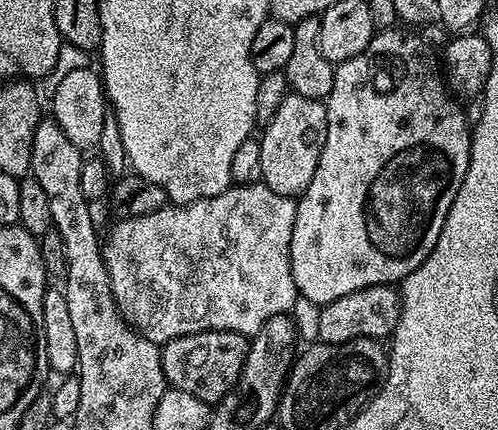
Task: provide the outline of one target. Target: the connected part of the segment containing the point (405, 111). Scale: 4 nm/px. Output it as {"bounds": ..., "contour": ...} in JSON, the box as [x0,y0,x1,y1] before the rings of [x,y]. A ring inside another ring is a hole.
{"bounds":[291,27,472,307],"contour":[[[399,27],[376,32],[375,38],[371,40],[369,47],[365,47],[365,51],[361,51],[361,55],[353,55],[353,59],[342,62],[336,68],[333,91],[325,98],[327,107],[325,147],[321,151],[317,171],[313,171],[313,179],[309,179],[309,187],[298,198],[295,206],[291,270],[298,296],[302,300],[304,297],[305,300],[312,301],[315,307],[322,307],[333,299],[341,299],[341,295],[349,295],[365,287],[402,282],[413,270],[421,267],[423,260],[433,252],[441,235],[441,227],[449,215],[449,207],[457,191],[461,191],[461,179],[465,179],[465,171],[469,171],[472,126],[467,123],[464,106],[462,104],[459,106],[458,103],[460,104],[449,92],[441,76],[441,65],[437,60],[436,50],[429,48],[414,32],[404,31]]]}

